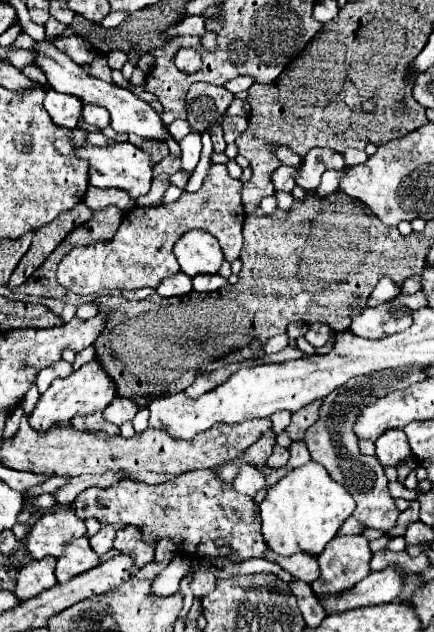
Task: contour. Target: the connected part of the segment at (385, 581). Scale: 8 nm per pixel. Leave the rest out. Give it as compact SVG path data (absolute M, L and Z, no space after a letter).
M386 568L382 572L368 574L356 586L340 592L340 594L322 594L318 596L326 616L340 614L346 610L374 606L374 604L388 604L394 602L402 590L404 574L398 568Z

